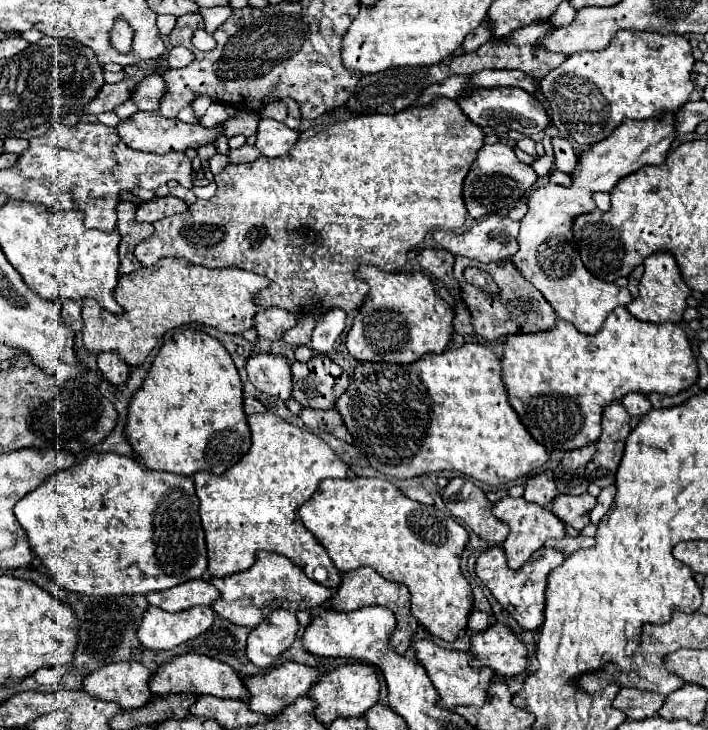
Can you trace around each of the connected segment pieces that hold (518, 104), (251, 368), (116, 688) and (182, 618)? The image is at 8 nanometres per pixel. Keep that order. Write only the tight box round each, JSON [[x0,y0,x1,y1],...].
[[458,87,552,137],[246,353,292,401],[82,663,152,709],[138,605,214,651]]

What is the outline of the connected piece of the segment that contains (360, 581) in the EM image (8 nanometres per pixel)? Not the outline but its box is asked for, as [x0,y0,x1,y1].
[328,567,418,655]

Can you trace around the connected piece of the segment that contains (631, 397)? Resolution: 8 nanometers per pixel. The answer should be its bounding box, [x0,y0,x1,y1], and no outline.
[622,393,652,415]

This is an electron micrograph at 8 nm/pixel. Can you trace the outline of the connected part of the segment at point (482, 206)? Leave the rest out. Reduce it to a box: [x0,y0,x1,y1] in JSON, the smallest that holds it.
[462,143,538,219]

